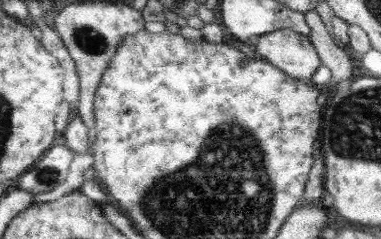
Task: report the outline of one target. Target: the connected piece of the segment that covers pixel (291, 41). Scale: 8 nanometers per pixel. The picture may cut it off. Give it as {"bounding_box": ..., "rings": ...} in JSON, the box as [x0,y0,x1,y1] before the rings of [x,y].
{"bounding_box":[254,29,322,80],"rings":[[[280,29],[260,36],[254,51],[260,59],[296,80],[311,80],[322,65],[308,37],[292,29]]]}

